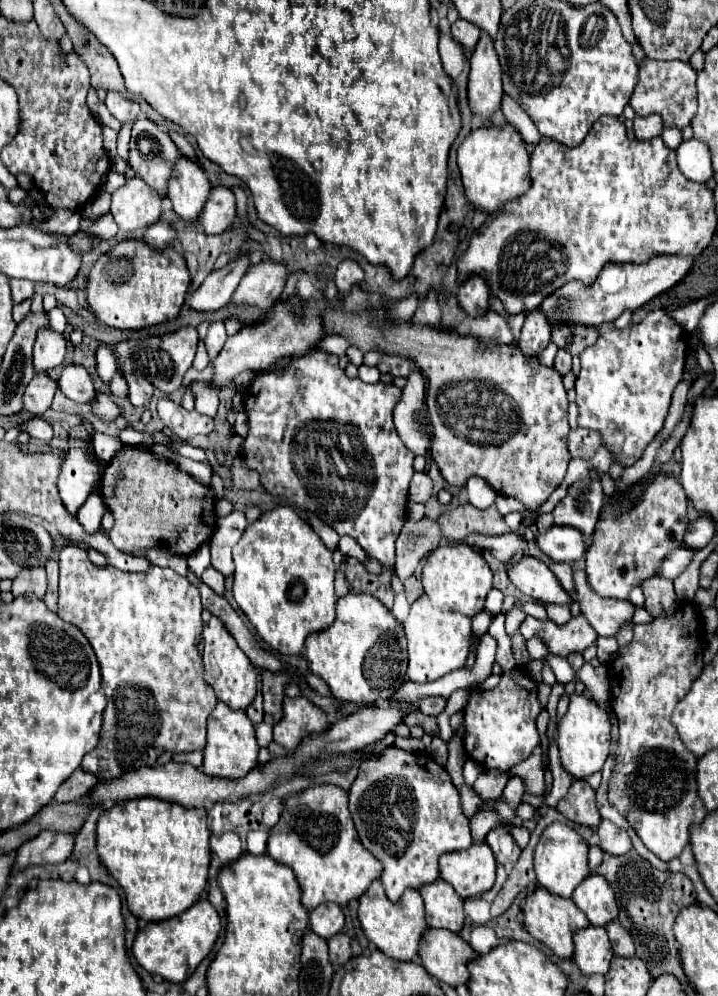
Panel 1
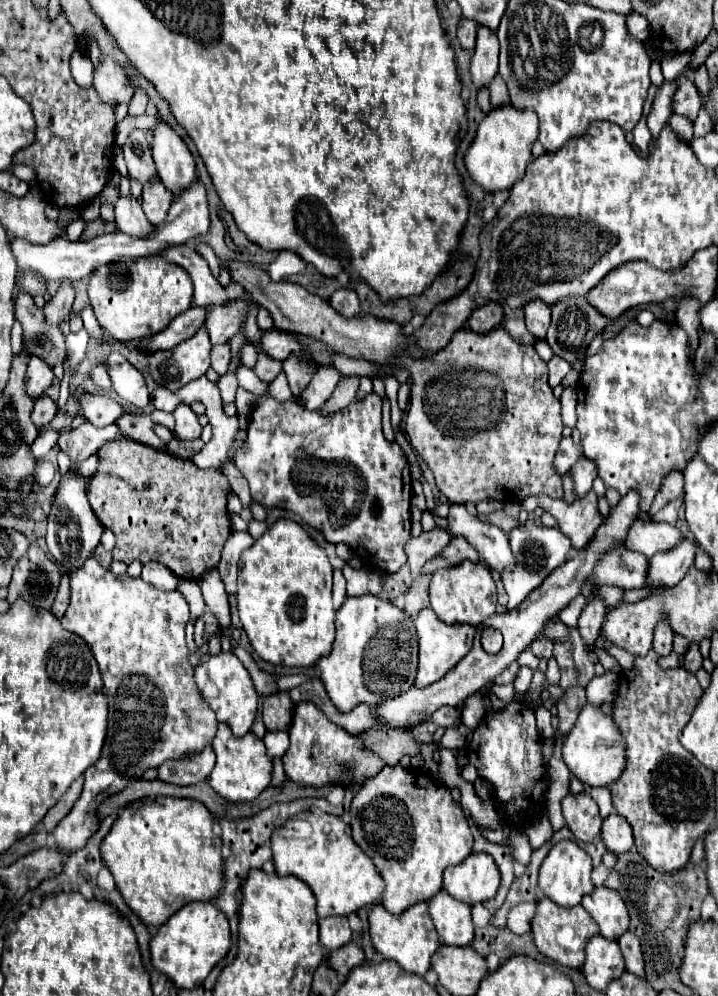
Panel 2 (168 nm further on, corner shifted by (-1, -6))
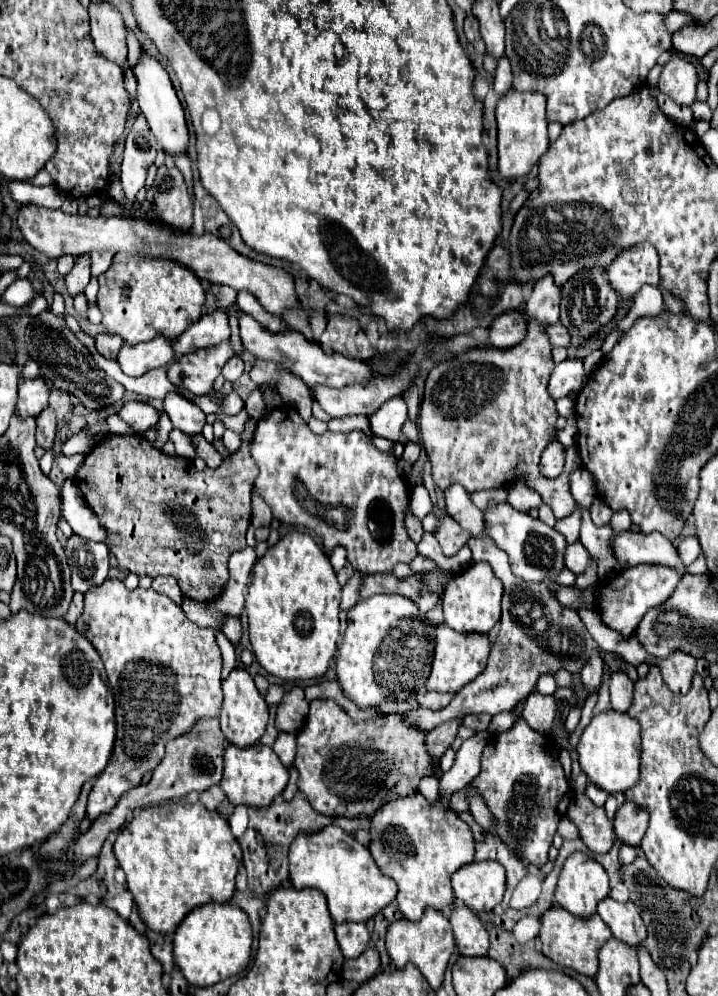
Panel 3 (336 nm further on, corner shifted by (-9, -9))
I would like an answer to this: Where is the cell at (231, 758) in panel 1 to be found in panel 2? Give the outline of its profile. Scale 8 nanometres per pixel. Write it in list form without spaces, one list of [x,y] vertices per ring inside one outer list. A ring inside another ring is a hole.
[[[218,724],[218,732],[212,740],[214,752],[216,752],[216,766],[208,778],[208,784],[226,800],[230,802],[244,802],[254,800],[262,790],[270,786],[272,778],[272,760],[266,754],[266,746],[260,738],[256,738],[252,732],[238,738],[226,728],[226,724]]]

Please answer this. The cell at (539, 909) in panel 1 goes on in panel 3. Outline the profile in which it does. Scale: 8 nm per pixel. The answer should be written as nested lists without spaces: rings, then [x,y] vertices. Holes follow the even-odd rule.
[[[556,905],[556,907],[550,907],[542,915],[542,927],[540,927],[538,937],[542,943],[542,953],[548,959],[552,959],[554,963],[558,963],[562,967],[570,967],[582,975],[594,977],[598,971],[598,951],[612,937],[612,933],[598,915],[582,919],[582,917],[568,913],[564,907]]]

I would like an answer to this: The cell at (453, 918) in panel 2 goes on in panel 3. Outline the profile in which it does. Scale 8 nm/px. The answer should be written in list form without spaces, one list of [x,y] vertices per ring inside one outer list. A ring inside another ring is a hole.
[[[456,905],[450,911],[448,921],[452,925],[460,955],[484,957],[488,953],[488,931],[472,909],[466,905]]]

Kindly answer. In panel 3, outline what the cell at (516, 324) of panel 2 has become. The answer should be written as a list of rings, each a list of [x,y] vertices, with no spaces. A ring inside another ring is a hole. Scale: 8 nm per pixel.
[[[556,323],[554,327],[546,327],[546,335],[548,335],[552,347],[568,347],[570,345],[568,331],[566,331],[566,327],[562,327],[562,323]]]

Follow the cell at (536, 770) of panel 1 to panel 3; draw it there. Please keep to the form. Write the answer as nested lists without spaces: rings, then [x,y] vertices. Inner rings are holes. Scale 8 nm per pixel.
[[[578,795],[568,807],[570,821],[578,827],[580,839],[594,853],[608,853],[614,841],[612,821],[606,817],[604,807],[590,803],[586,795]]]

